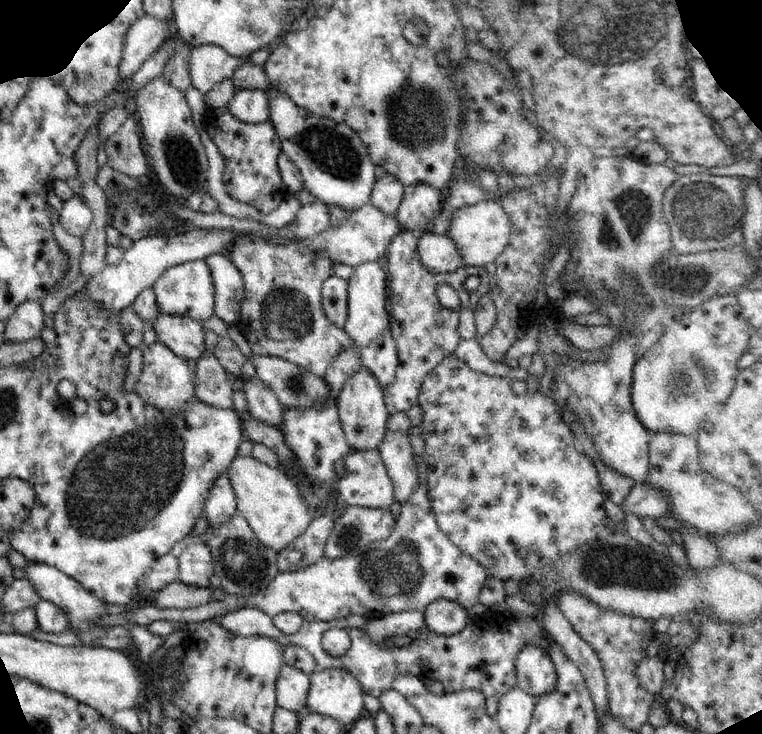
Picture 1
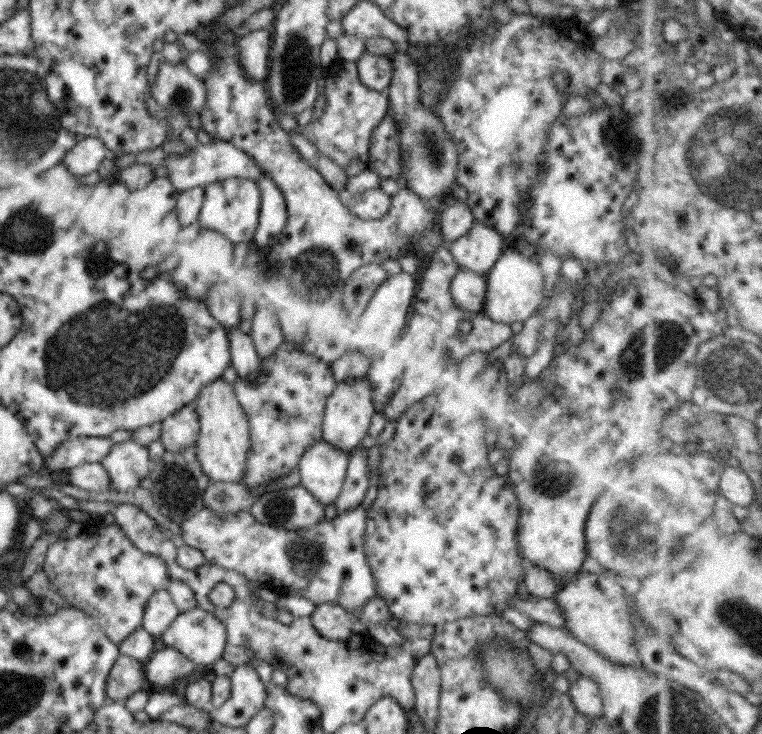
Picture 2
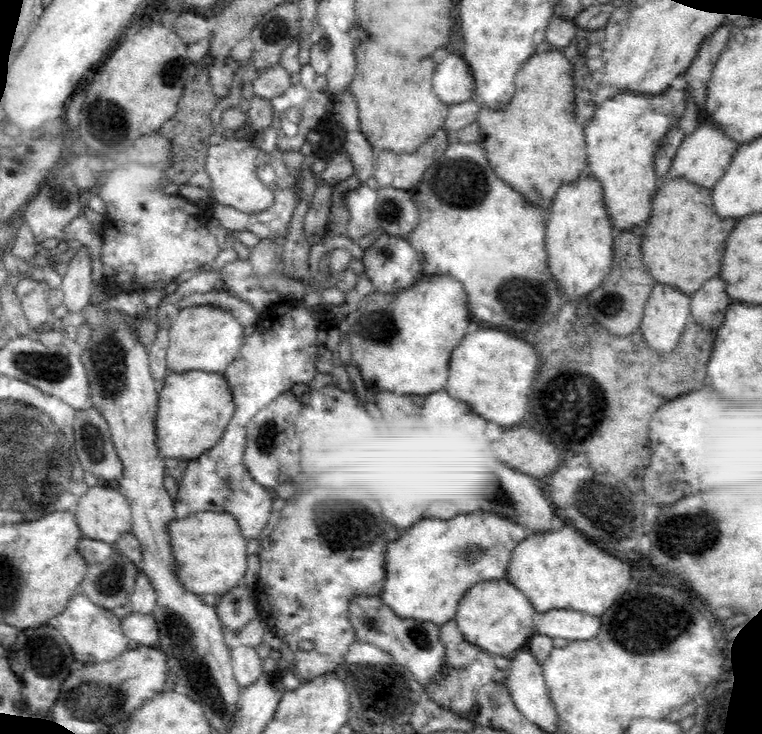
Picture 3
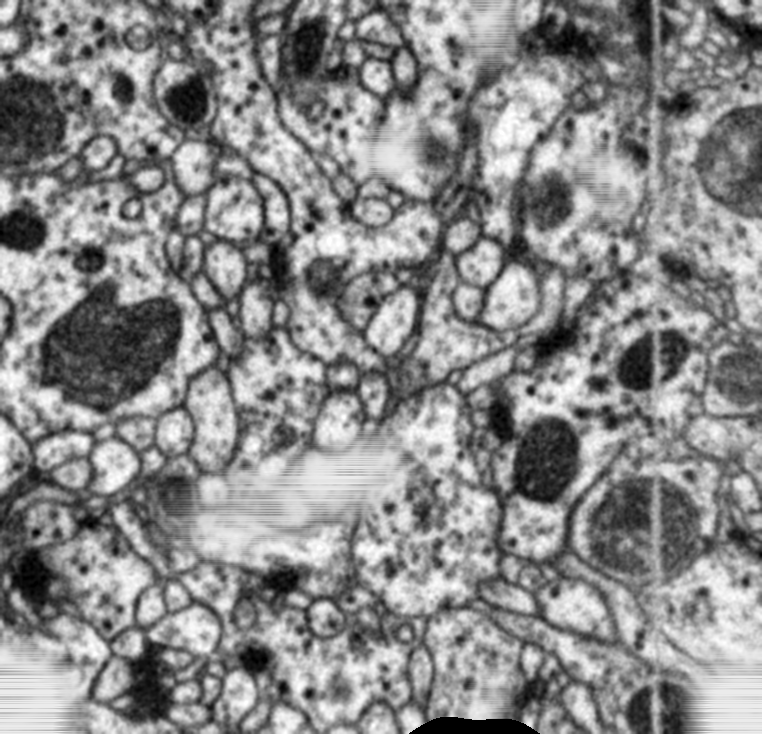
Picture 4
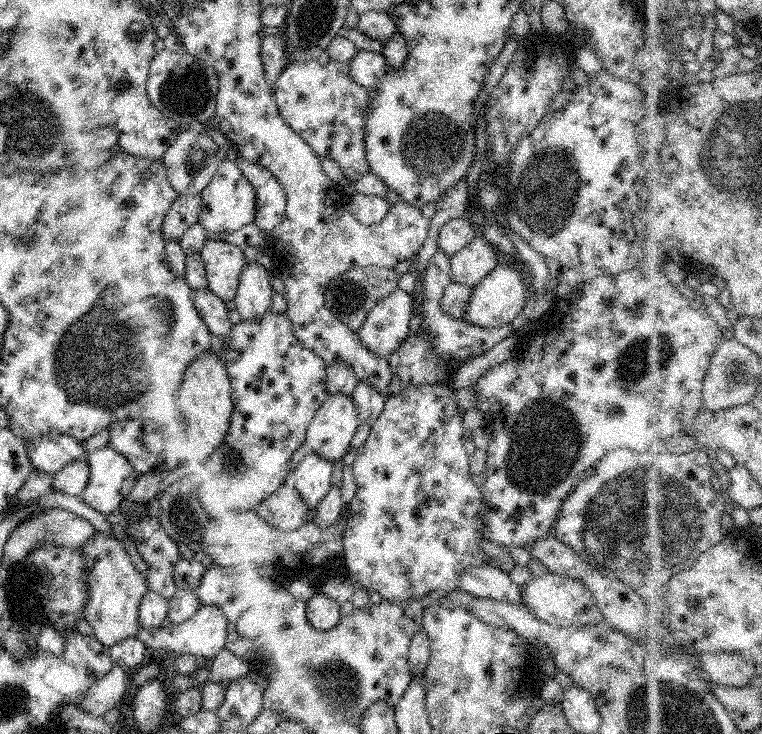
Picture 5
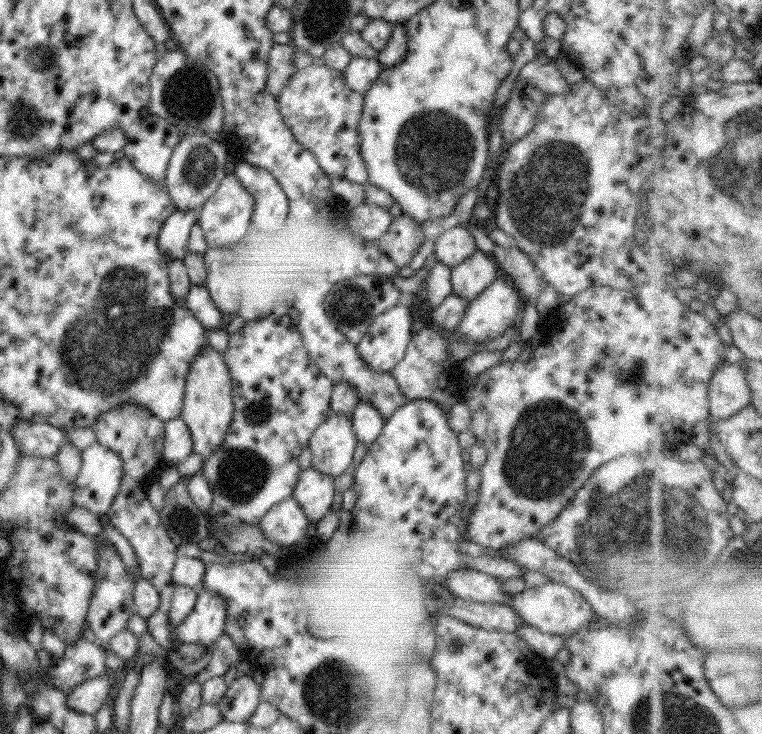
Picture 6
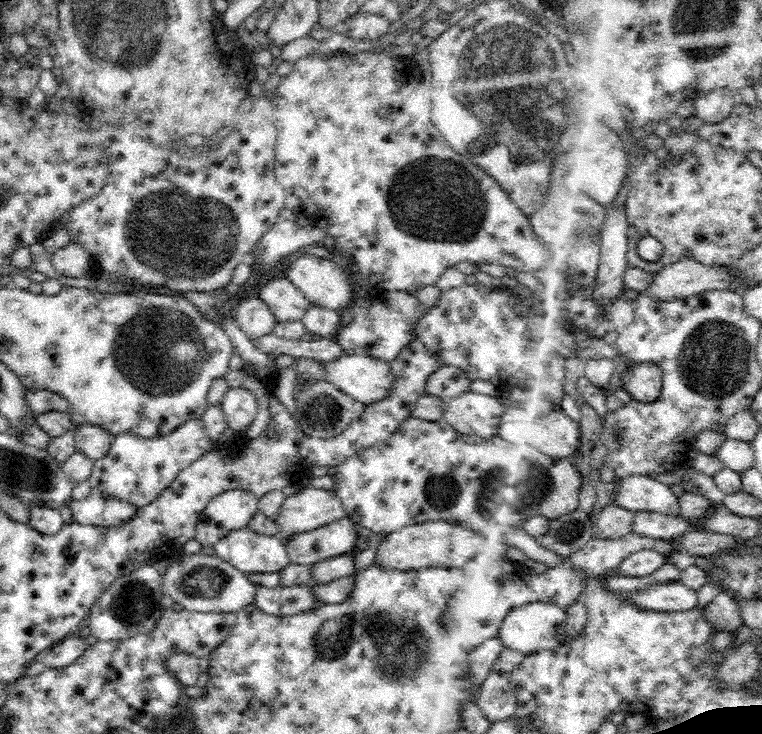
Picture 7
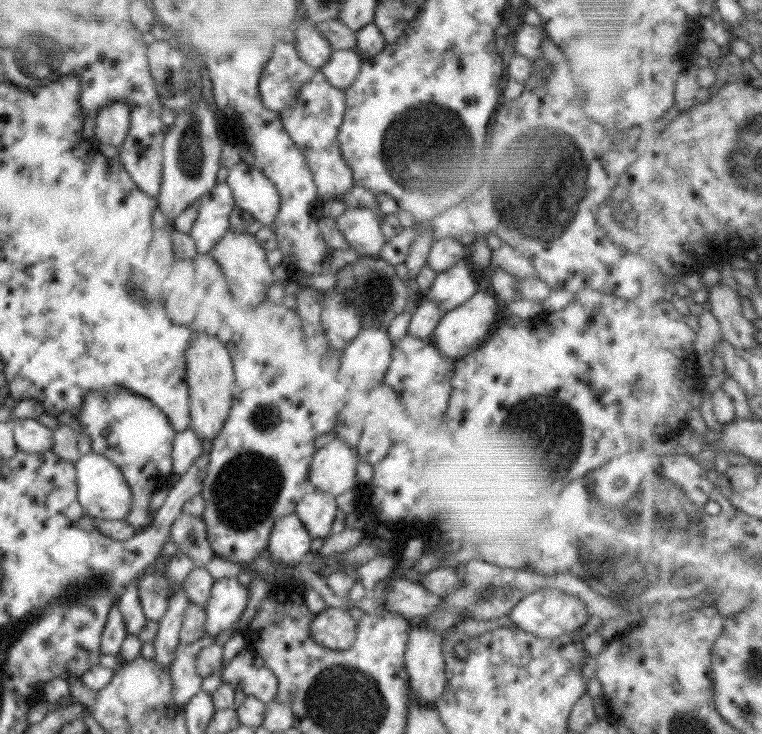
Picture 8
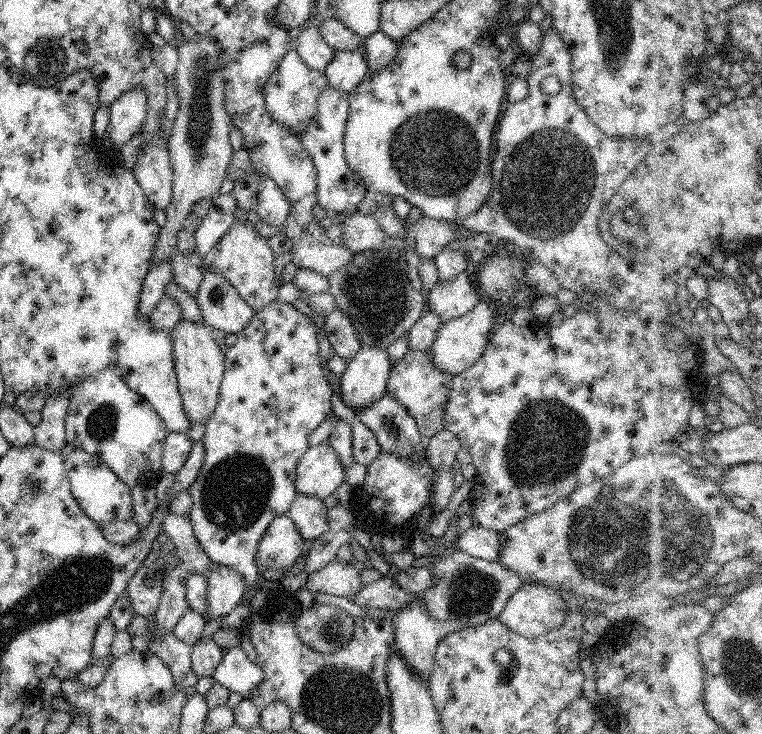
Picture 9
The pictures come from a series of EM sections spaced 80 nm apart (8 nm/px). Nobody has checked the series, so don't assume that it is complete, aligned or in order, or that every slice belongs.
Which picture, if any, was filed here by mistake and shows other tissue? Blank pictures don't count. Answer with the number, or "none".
3

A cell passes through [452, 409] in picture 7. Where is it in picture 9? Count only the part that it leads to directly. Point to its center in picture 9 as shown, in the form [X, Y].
[319, 472]

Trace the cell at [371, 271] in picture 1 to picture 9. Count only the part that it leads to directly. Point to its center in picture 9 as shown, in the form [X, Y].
[365, 381]

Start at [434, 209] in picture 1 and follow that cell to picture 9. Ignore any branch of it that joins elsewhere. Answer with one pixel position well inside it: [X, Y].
[455, 297]

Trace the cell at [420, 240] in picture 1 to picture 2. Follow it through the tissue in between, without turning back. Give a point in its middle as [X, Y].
[467, 290]

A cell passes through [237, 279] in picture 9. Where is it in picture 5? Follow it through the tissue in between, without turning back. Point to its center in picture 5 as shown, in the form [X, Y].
[253, 293]

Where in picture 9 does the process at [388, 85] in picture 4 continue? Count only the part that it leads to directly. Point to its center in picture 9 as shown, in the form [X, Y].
[347, 69]

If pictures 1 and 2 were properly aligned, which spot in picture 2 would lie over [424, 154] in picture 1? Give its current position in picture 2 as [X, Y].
[511, 194]

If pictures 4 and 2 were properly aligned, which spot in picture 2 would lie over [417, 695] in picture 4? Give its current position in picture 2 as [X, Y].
[424, 699]

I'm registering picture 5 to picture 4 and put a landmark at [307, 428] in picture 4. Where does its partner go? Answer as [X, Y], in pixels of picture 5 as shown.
[304, 421]

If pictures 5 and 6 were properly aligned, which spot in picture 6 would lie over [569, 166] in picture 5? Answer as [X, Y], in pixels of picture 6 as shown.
[572, 173]

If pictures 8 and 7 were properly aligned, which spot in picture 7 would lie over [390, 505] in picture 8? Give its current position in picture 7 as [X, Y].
[513, 356]

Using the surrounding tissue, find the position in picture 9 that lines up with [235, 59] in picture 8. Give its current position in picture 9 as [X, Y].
[243, 63]

